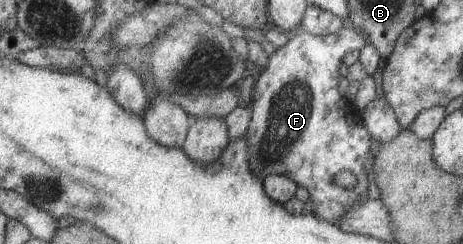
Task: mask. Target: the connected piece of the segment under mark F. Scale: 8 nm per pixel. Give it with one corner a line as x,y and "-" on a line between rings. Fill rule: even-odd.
341,27
338,31
334,31
334,33
330,33
328,35
312,35
306,32
302,32
299,30
294,31
289,34
288,41
282,46
277,47
276,50
271,53
267,57
266,69
257,75
257,79
253,82
253,89
251,89
252,95
252,111
250,115
250,119
247,125
247,130
244,136
246,139
246,145
248,145
248,167
249,170
256,175
256,177
260,177
263,179
265,175
276,174
276,175
285,175
290,179
290,181
294,181
297,186
304,187
309,194
310,202
312,204
312,213
320,219
325,219
328,223
333,223
335,226
338,225
338,221
342,219
342,215
346,213
346,211
350,211
350,209
354,209
354,207
360,207
366,199
368,199
368,183
366,181
366,173
364,171
363,163
366,161
366,157
370,149
371,137
364,124
361,120
361,113
357,109
357,107
350,100
346,100
344,97
340,96
338,93
338,79
339,73
339,65
341,64
341,59
343,55
352,49
360,49
362,45
366,44
367,41
362,33
356,31
356,29
346,29
346,27
-
339,171
349,171
356,177
356,185
354,185
353,189
342,189
342,187
338,187
338,185
334,185
332,183
332,177
336,175

